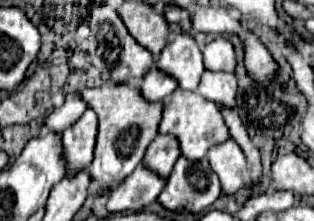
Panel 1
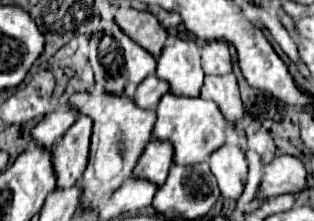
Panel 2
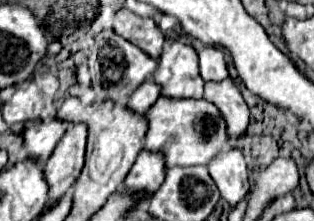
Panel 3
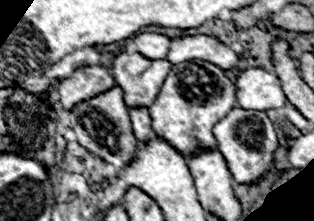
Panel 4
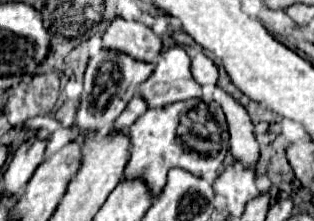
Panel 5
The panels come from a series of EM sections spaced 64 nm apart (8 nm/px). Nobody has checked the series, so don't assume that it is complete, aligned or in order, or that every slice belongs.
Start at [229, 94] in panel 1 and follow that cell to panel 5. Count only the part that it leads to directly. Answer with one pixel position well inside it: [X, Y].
[245, 148]

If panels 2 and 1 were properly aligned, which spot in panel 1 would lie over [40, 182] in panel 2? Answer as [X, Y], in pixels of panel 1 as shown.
[40, 182]

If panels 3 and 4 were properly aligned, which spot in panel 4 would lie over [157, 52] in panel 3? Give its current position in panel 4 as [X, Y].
[109, 77]

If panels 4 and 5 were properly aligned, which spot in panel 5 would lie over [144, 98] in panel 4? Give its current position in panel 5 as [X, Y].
[160, 93]

